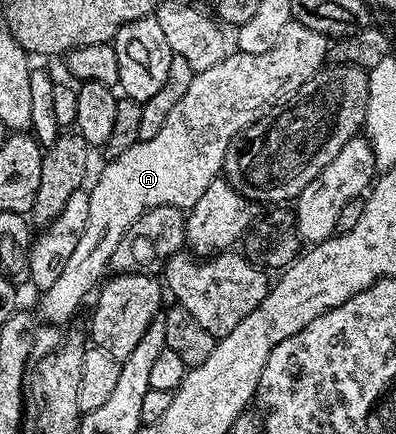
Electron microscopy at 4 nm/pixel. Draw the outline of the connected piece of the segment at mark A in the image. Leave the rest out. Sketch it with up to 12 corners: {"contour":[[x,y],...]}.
{"contour":[[291,22],[195,72],[160,134],[113,157],[37,315],[64,324],[148,209],[189,210],[234,137],[327,63]]}

